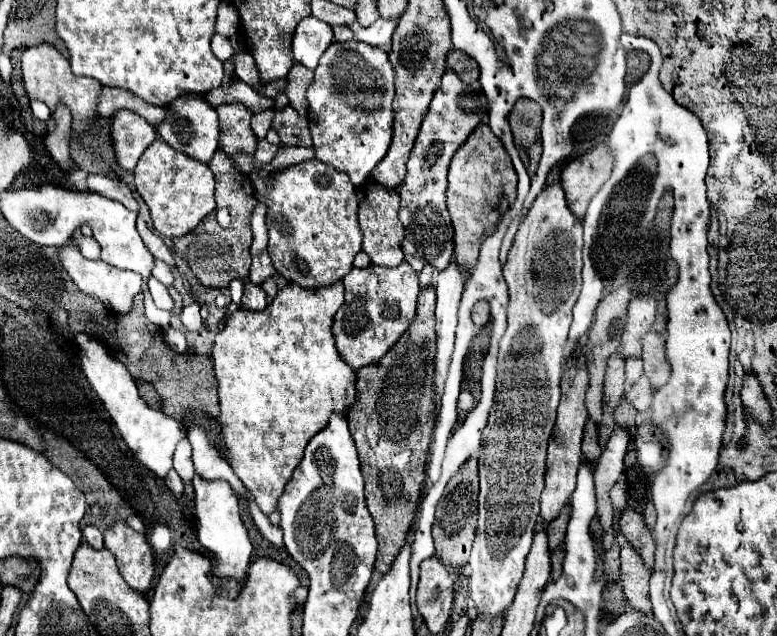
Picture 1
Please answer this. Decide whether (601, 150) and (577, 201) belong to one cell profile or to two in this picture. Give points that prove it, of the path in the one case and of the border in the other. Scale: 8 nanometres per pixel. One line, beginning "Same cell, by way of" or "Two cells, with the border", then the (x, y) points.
Same cell, by way of (588, 191)

